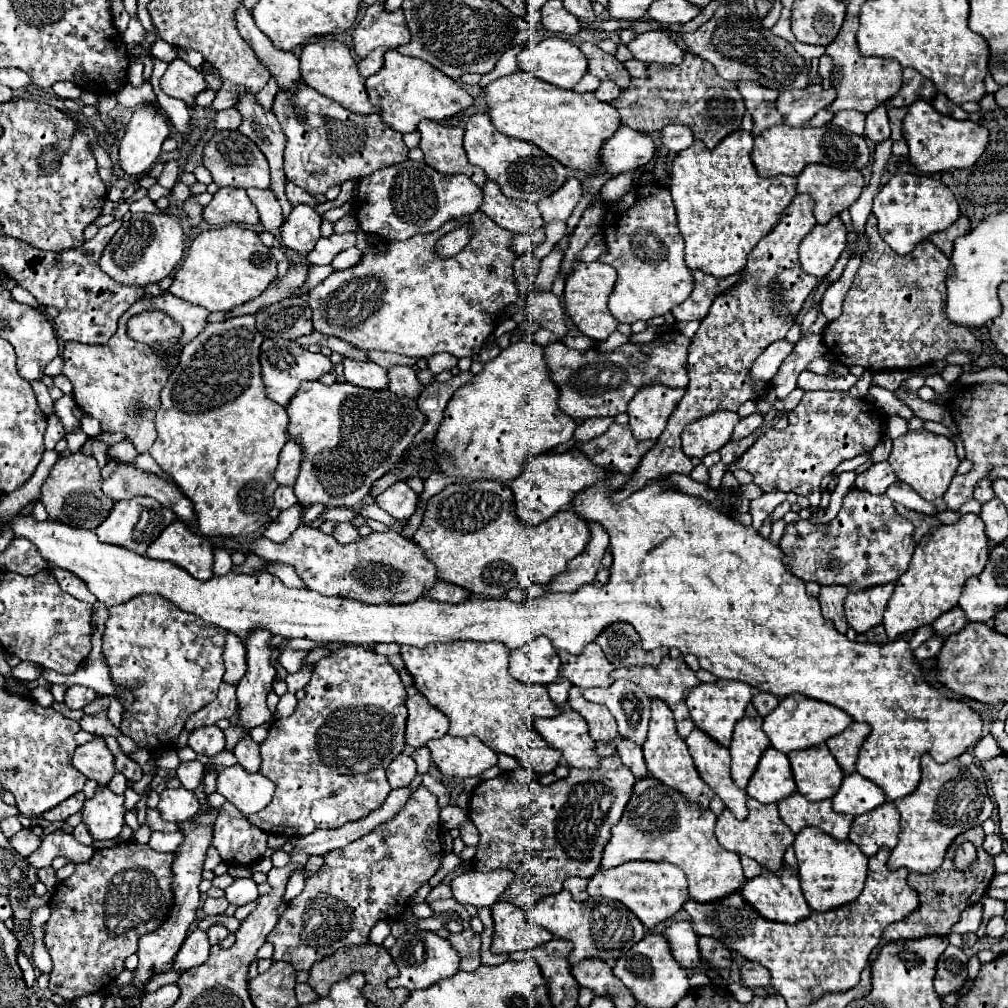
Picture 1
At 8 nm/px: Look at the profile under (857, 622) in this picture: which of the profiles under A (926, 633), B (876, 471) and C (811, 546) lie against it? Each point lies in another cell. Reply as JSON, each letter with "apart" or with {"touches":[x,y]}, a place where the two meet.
{"A":"apart","B":"apart","C":{"touches":[870,586]}}

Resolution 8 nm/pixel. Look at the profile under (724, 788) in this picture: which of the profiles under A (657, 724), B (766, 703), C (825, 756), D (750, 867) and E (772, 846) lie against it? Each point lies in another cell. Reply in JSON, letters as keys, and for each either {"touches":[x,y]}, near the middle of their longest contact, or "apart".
{"A":{"touches":[696,768]},"B":"apart","C":"apart","D":"apart","E":{"touches":[735,815]}}

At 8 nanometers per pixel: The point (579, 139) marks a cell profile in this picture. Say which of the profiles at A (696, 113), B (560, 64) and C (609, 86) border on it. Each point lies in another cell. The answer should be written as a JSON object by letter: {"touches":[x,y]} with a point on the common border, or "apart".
{"A":{"touches":[618,113]},"B":{"touches":[544,80]},"C":{"touches":[599,99]}}

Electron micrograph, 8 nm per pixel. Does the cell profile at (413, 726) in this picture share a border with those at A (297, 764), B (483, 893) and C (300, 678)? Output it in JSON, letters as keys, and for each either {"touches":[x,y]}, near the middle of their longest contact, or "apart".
{"A":{"touches":[405,719]},"B":"apart","C":"apart"}

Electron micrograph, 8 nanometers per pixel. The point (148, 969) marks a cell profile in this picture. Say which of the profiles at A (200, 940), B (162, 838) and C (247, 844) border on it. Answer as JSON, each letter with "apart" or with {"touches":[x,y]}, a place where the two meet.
{"A":{"touches":[181,946]},"B":{"touches":[182,839]},"C":{"touches":[211,836]}}

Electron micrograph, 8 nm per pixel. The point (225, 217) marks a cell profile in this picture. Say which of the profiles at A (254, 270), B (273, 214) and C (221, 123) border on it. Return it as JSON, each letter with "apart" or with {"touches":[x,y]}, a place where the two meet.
{"A":{"touches":[231,223]},"B":{"touches":[253,204]},"C":"apart"}

